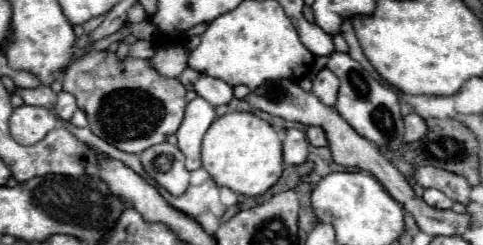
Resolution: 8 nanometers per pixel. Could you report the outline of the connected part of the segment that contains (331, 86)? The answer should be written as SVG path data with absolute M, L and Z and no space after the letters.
M322 69L316 77L314 77L314 87L312 87L312 93L328 107L332 107L336 103L336 97L338 97L338 87L340 87L340 81L338 77L330 71L330 69Z

